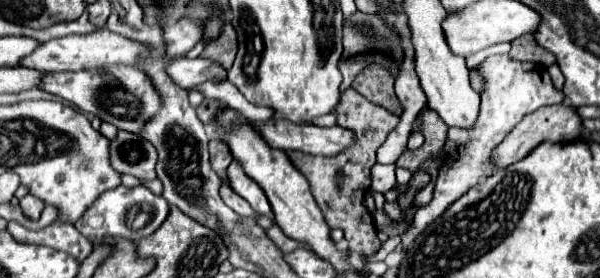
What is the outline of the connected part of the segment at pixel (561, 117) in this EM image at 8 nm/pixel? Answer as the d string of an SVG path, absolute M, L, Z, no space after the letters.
M569 104L545 106L545 108L539 108L537 112L525 116L525 120L521 120L521 124L517 124L517 128L513 128L513 132L503 140L501 148L497 148L493 158L497 162L497 168L505 168L505 166L513 164L513 162L525 158L543 140L551 140L551 142L577 140L581 132L583 132L583 124L581 124L581 116L577 114L575 106L569 106Z

